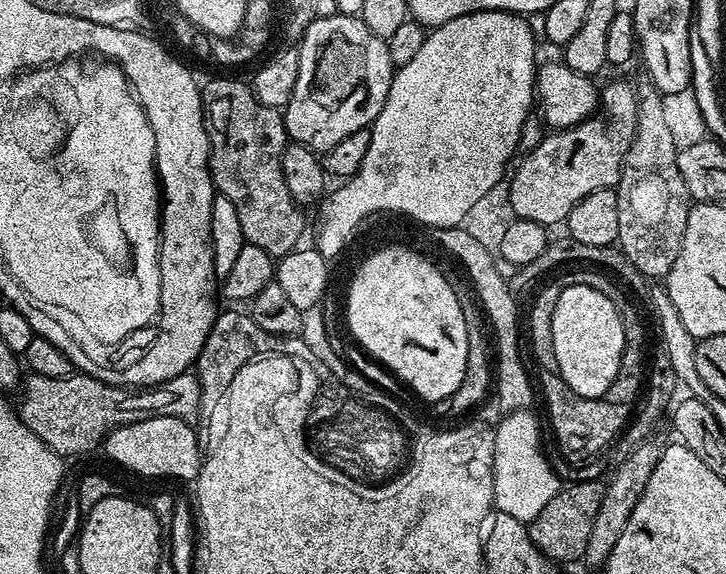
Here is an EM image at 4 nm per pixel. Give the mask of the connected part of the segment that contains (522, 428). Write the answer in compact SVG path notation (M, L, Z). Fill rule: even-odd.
M532 410L510 412L495 425L492 467L494 508L496 512L505 512L510 514L510 518L525 522L538 518L546 502L550 502L550 498L554 498L562 487L562 481L550 466L545 449L540 449L540 424L534 413Z

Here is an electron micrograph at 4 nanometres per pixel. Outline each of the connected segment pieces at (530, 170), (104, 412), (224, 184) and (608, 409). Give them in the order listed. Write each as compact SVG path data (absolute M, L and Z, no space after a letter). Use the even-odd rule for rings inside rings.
M631 83L603 89L602 112L608 120L589 118L572 128L545 135L534 151L515 165L510 176L509 196L514 217L553 226L567 221L570 210L598 188L615 189L620 171L636 133L636 89Z
M189 370L170 378L161 384L155 384L153 388L142 388L133 390L119 383L107 384L96 376L79 376L73 374L66 378L42 378L41 376L29 375L23 381L24 393L20 396L18 403L18 415L27 428L34 430L50 450L54 450L61 458L68 456L80 456L83 452L92 452L101 447L105 436L121 424L133 424L139 420L145 420L151 416L165 416L166 418L178 418L189 422L195 421L196 415L201 415L202 409L200 399L202 390L200 380L195 371Z
M220 76L217 80L203 81L200 101L204 104L204 123L208 129L208 171L212 174L215 191L234 202L238 210L238 222L242 225L245 244L259 246L273 258L279 258L296 251L304 232L304 216L286 186L282 174L282 154L290 143L288 131L284 128L281 109L271 108L258 102L251 83L231 80Z
M541 371L538 376L538 388L544 391L544 404L548 407L548 420L552 423L552 432L556 435L555 447L561 456L569 462L588 462L608 443L615 441L623 433L630 420L630 412L623 404L615 404L606 398L582 398L566 386L557 371Z

